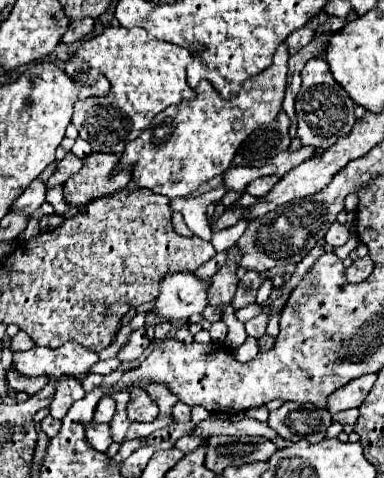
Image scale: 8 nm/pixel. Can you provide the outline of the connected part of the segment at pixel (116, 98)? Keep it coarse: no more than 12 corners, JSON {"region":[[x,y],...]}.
{"region":[[143,28],[89,38],[65,72],[111,82],[75,102],[93,152],[121,154],[161,110],[195,98],[187,48]]}

